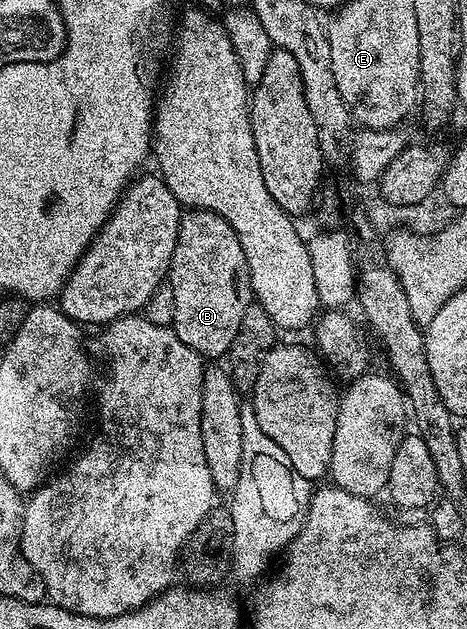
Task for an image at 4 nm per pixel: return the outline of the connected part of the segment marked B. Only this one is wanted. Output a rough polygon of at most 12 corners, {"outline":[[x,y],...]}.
{"outline":[[180,216],[167,283],[176,336],[227,356],[254,303],[238,233]]}

